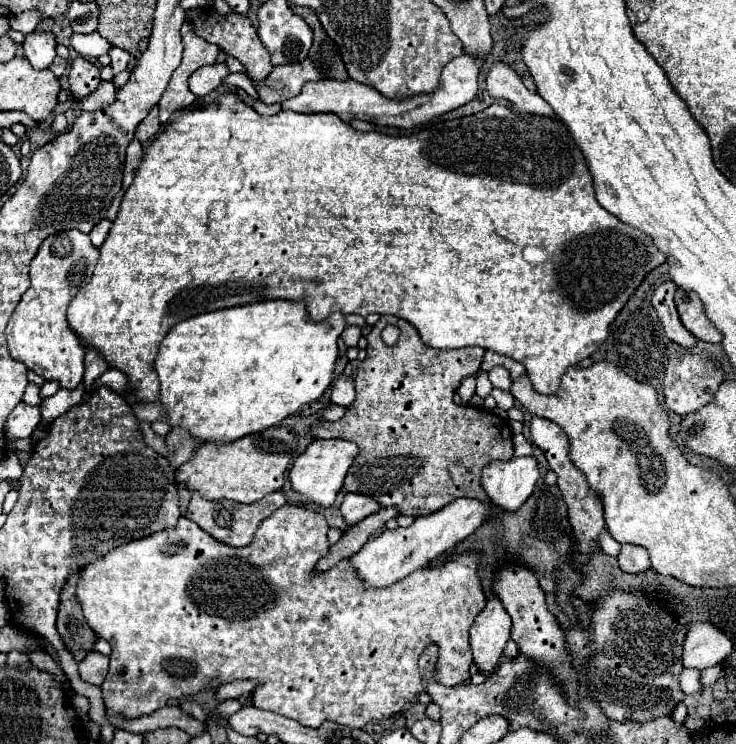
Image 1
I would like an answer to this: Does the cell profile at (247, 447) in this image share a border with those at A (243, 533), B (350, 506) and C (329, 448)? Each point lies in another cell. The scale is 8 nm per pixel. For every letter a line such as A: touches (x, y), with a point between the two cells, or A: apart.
A: touches (234, 500)
B: apart
C: touches (287, 470)

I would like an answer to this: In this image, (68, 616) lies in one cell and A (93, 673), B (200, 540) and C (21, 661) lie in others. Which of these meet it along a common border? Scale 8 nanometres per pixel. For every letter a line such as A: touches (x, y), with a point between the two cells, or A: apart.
A: touches (86, 655)
B: touches (82, 609)
C: apart

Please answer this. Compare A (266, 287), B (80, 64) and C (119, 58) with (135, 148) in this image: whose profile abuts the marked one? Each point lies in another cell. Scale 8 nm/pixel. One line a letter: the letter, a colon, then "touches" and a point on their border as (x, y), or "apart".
A: touches (138, 167)
B: apart
C: apart

